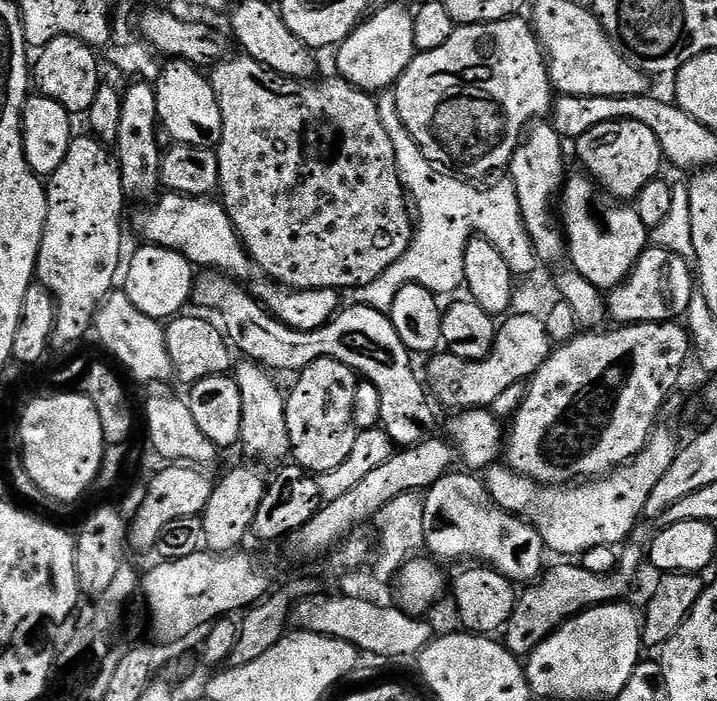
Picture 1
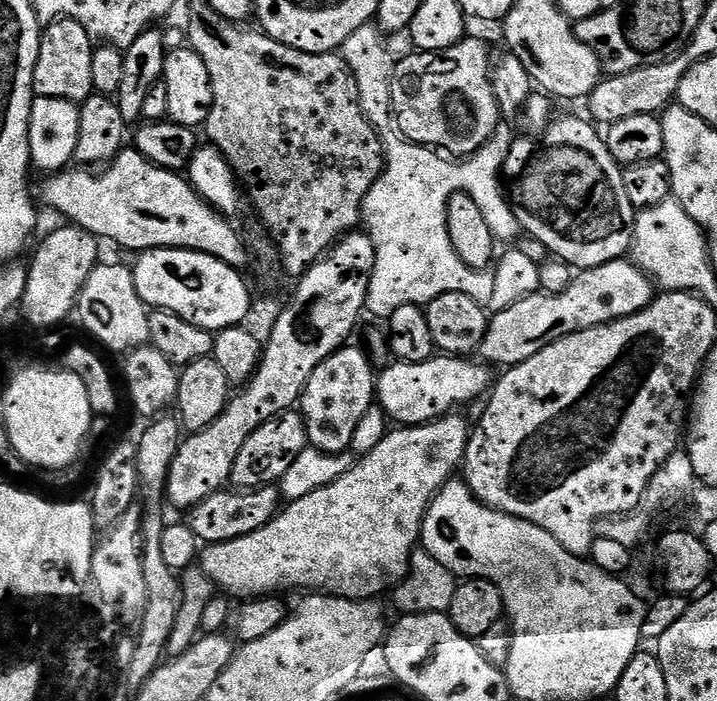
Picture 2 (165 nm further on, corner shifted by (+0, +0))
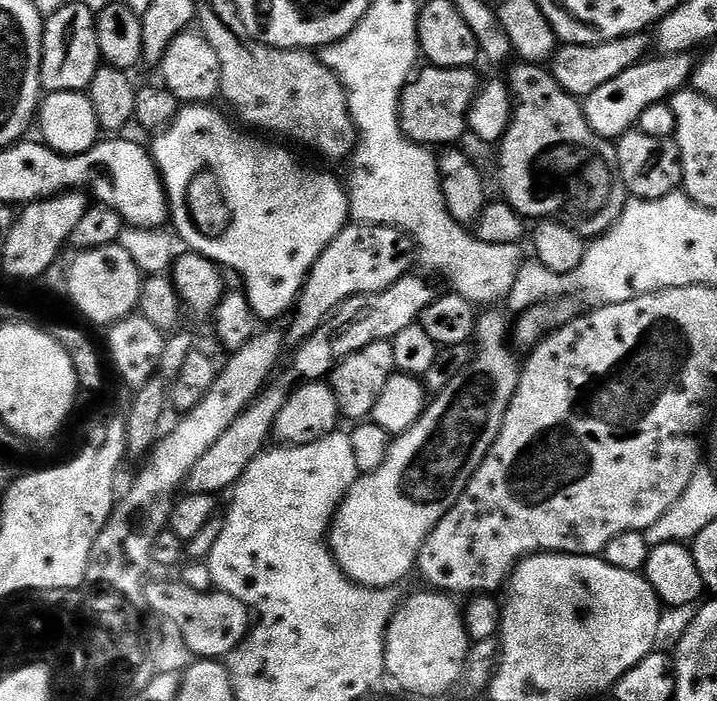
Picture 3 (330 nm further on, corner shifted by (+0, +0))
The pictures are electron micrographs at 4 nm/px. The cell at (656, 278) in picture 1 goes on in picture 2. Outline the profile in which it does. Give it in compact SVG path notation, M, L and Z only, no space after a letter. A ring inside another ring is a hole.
M628 258L577 271L570 286L566 286L562 294L537 291L536 295L524 296L514 302L514 306L495 313L488 321L486 338L480 344L479 359L489 365L504 364L503 366L526 362L526 358L534 358L538 350L564 336L590 330L594 326L602 326L642 311L654 299L652 288L654 289L652 277Z

